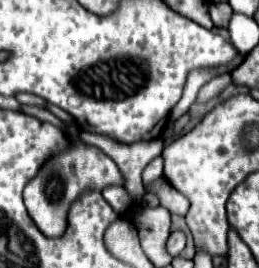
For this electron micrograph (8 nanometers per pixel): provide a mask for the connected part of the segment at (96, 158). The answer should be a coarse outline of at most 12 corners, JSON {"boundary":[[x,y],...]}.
{"boundary":[[65,127],[69,149],[23,193],[45,237],[63,237],[87,191],[125,185],[115,161]]}

